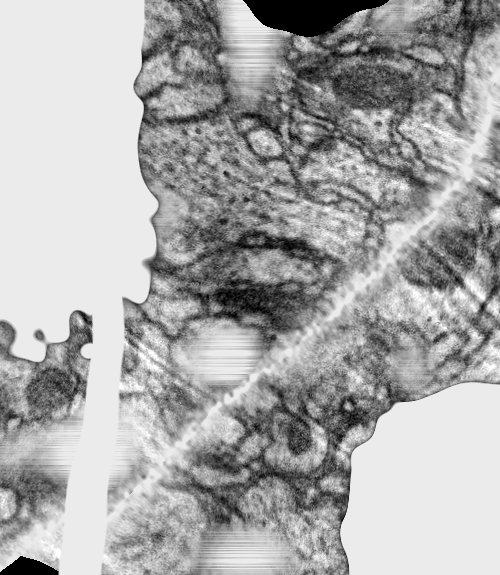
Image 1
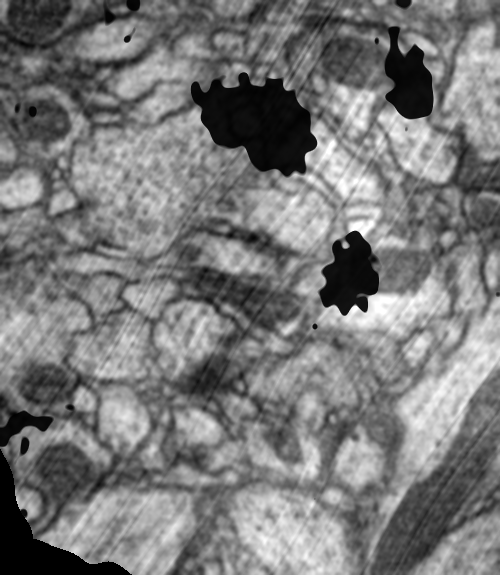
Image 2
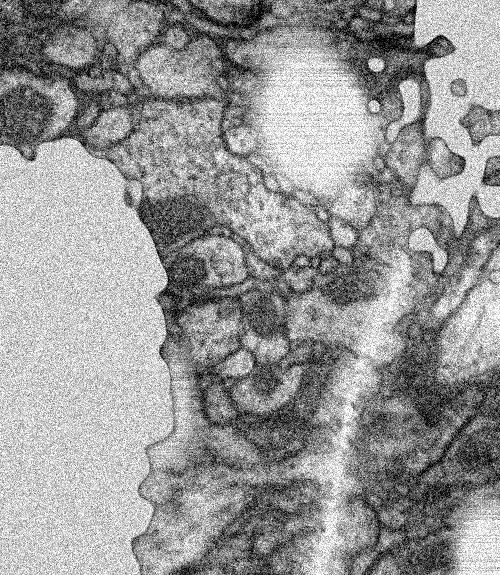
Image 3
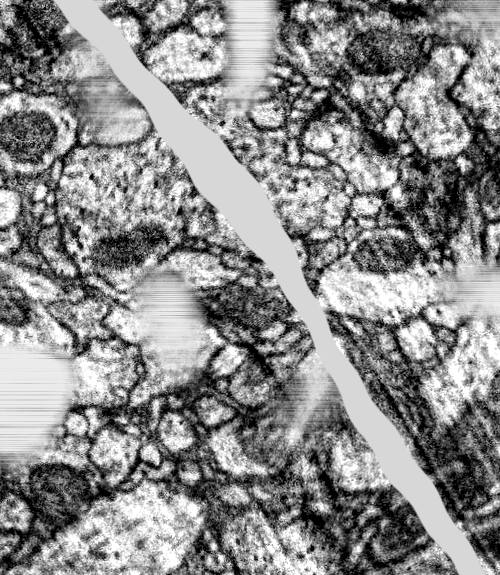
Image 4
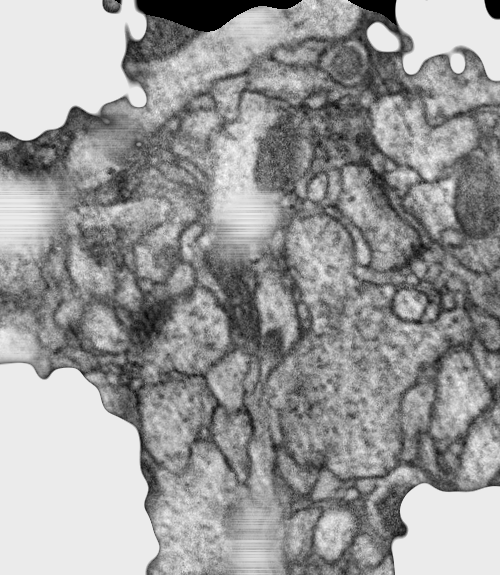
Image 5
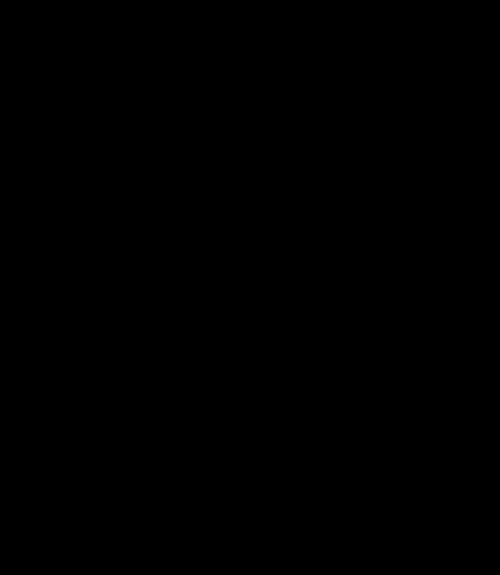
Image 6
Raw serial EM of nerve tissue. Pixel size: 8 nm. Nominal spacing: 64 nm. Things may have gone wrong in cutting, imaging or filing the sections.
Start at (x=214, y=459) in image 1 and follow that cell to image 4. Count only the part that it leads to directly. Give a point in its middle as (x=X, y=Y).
(x=175, y=431)

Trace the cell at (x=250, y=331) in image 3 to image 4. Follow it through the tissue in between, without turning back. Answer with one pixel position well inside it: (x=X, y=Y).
(x=254, y=316)

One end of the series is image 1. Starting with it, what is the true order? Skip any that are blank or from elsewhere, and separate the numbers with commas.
1, 2, 5, 4, 3

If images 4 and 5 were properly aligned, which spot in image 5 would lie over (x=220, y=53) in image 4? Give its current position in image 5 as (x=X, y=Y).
(x=468, y=354)

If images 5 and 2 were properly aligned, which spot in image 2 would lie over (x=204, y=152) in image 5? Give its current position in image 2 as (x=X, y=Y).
(x=380, y=345)

